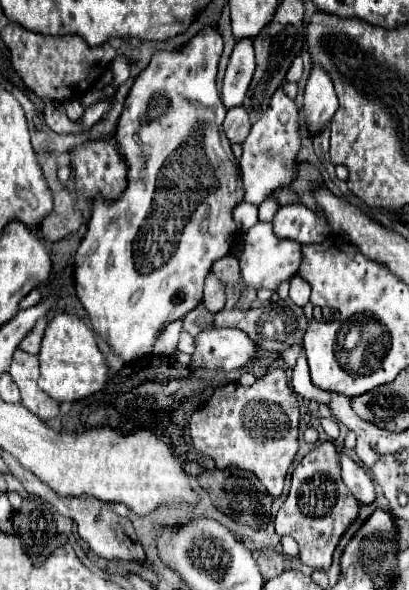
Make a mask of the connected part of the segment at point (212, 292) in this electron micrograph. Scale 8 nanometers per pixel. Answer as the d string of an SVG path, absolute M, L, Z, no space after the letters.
M209 273L209 277L205 279L203 305L211 313L217 313L217 311L221 311L225 307L225 301L227 301L227 289L225 289L225 285L213 273Z

